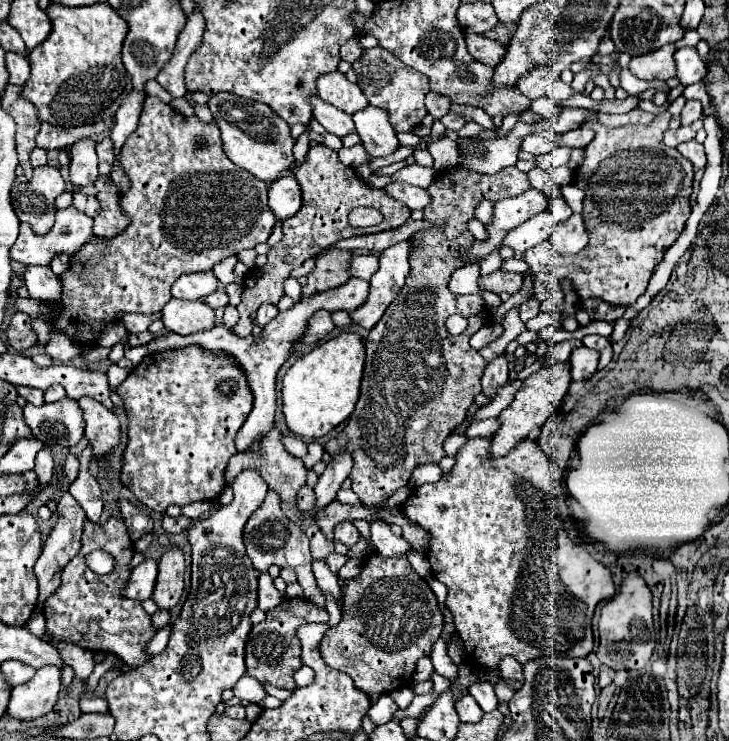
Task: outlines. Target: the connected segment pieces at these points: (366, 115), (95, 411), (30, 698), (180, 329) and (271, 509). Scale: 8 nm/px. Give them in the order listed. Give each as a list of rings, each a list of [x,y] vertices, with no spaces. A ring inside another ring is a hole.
[[[367,105],[365,109],[353,113],[353,121],[369,155],[385,157],[399,147],[397,135],[389,123],[389,113],[385,109]]]
[[[81,397],[79,405],[83,409],[83,419],[87,423],[85,437],[93,445],[95,455],[109,453],[119,443],[119,419],[113,411],[103,407],[93,397]]]
[[[41,667],[29,683],[13,687],[7,715],[19,721],[37,721],[55,707],[59,689],[61,671],[57,667]]]
[[[171,299],[163,307],[161,321],[169,331],[179,335],[193,335],[201,331],[209,331],[217,325],[215,311],[203,301],[181,301]]]
[[[273,491],[267,493],[267,499],[263,501],[263,505],[253,511],[253,515],[249,517],[245,529],[243,529],[243,543],[247,549],[247,555],[253,563],[253,567],[257,571],[267,571],[267,567],[271,563],[291,569],[297,573],[297,581],[303,587],[303,599],[309,603],[315,603],[317,607],[325,607],[325,595],[319,589],[313,571],[311,571],[311,551],[309,551],[309,539],[307,535],[301,531],[301,527],[297,527],[297,523],[293,523],[291,519],[287,519],[279,507],[279,499]]]

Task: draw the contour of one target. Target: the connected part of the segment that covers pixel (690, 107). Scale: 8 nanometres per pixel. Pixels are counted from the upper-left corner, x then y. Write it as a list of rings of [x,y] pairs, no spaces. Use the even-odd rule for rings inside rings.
[[[687,101],[683,111],[681,111],[681,125],[691,125],[697,119],[701,119],[701,103],[699,101]]]

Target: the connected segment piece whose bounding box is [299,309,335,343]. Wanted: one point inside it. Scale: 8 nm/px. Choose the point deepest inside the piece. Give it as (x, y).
(320, 324)

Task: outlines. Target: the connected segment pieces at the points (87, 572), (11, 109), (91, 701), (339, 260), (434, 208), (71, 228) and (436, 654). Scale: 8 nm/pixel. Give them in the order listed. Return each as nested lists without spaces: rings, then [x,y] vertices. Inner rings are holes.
[[[109,517],[105,523],[93,523],[87,519],[83,523],[81,551],[63,567],[61,585],[55,591],[53,599],[49,599],[49,603],[45,603],[43,607],[43,615],[47,621],[47,637],[51,641],[67,641],[89,651],[113,653],[129,667],[141,667],[153,657],[147,653],[147,645],[157,633],[151,615],[143,609],[139,601],[127,599],[123,595],[123,589],[127,587],[131,575],[131,545],[133,541],[129,541],[123,517]],[[95,549],[103,549],[113,555],[115,567],[111,573],[97,575],[87,567],[85,557]]]
[[[7,83],[3,95],[1,95],[1,107],[7,111],[15,123],[17,123],[17,155],[19,155],[19,165],[25,169],[31,169],[29,163],[29,153],[35,149],[35,135],[39,131],[41,121],[37,119],[35,107],[21,97],[21,87]]]
[[[84,693],[79,699],[79,706],[83,713],[95,713],[95,711],[107,711],[107,701],[104,698]]]
[[[333,249],[333,251],[319,255],[315,269],[307,275],[307,285],[303,287],[301,295],[303,297],[317,295],[317,293],[327,291],[331,287],[339,287],[339,285],[347,283],[351,277],[347,273],[349,259],[351,259],[351,253],[339,251],[339,249]]]
[[[507,167],[497,175],[477,175],[475,171],[445,169],[435,181],[427,187],[431,203],[425,207],[425,219],[433,221],[431,229],[417,231],[411,237],[411,271],[399,295],[387,307],[379,323],[369,331],[365,339],[367,359],[361,379],[361,393],[355,405],[355,411],[349,415],[345,429],[331,437],[325,445],[329,455],[339,455],[347,451],[353,459],[353,469],[349,479],[353,481],[353,491],[365,505],[375,505],[385,501],[395,489],[405,487],[413,469],[421,463],[439,463],[445,457],[443,441],[449,433],[463,423],[467,409],[473,405],[477,393],[481,393],[481,371],[485,369],[485,359],[469,345],[469,337],[487,323],[485,303],[481,295],[455,295],[447,289],[447,281],[455,269],[461,267],[457,263],[457,247],[469,247],[473,243],[473,235],[467,229],[467,219],[473,217],[477,203],[485,197],[491,201],[499,201],[503,197],[521,195],[531,187],[527,173],[521,173],[517,167]],[[453,314],[463,315],[469,319],[469,327],[461,335],[447,333],[447,317]]]
[[[67,207],[67,209],[59,209],[55,215],[55,225],[53,231],[39,237],[35,235],[31,227],[27,223],[21,223],[19,227],[19,237],[11,247],[11,259],[23,263],[23,265],[49,265],[55,253],[65,253],[65,255],[73,255],[75,251],[81,249],[83,243],[87,243],[93,235],[93,219],[81,211],[77,211],[75,207]]]
[[[439,637],[435,643],[433,643],[433,649],[431,649],[431,661],[433,661],[433,667],[439,675],[447,677],[449,681],[455,679],[457,675],[457,667],[453,665],[453,661],[449,659],[447,651],[445,651],[445,641],[443,637]]]

